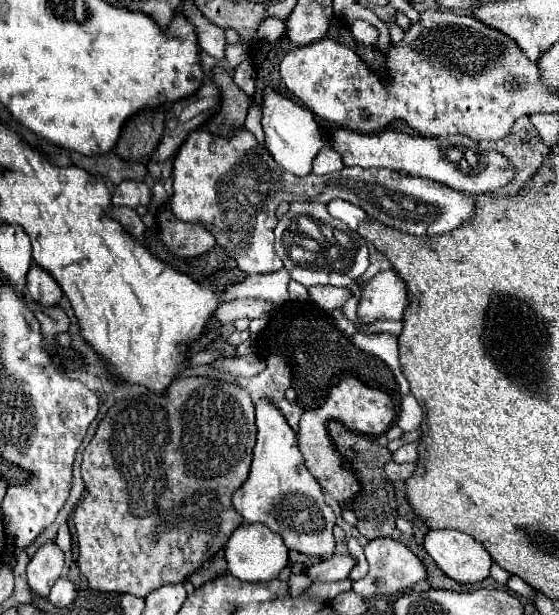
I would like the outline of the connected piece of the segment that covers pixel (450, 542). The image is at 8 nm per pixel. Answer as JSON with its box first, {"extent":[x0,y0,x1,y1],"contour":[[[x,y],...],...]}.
{"extent":[425,529,491,583],"contour":[[[431,529],[425,535],[425,549],[437,563],[437,567],[459,583],[479,583],[489,575],[491,557],[483,545],[471,535],[441,529]]]}

